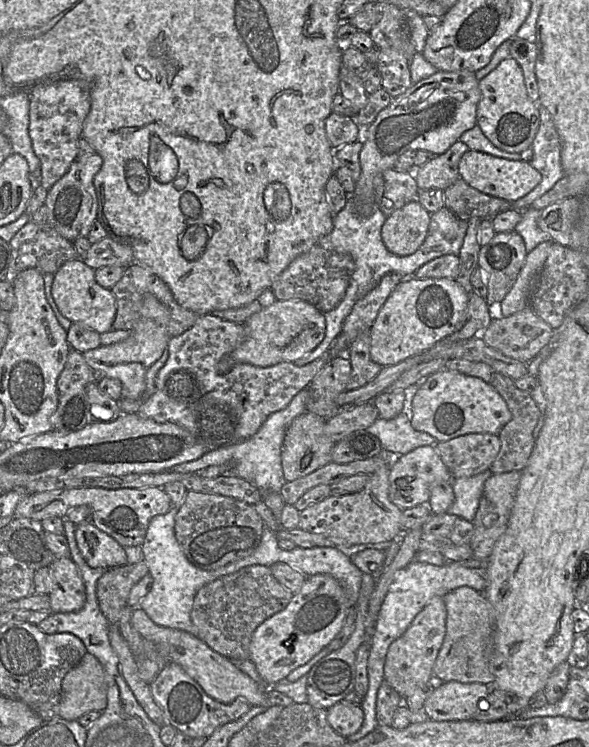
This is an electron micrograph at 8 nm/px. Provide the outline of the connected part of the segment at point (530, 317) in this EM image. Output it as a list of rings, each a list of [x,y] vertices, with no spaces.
[[[530,307],[500,319],[492,319],[480,334],[483,341],[505,356],[528,363],[546,347],[553,329]]]

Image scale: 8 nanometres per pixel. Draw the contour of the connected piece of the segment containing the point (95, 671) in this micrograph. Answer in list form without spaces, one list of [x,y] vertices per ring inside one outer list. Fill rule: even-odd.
[[[87,652],[79,664],[70,670],[62,681],[60,718],[68,721],[79,720],[90,711],[103,712],[107,707],[106,673],[100,661]]]

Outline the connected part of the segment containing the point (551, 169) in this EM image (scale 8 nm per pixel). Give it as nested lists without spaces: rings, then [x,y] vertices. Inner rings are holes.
[[[537,104],[539,126],[532,142],[533,156],[530,164],[542,176],[540,183],[527,195],[511,203],[511,209],[524,211],[564,176],[561,166],[560,138],[548,110]]]

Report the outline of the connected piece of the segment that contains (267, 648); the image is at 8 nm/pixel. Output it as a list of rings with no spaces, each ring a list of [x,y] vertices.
[[[328,574],[307,577],[288,605],[266,619],[254,631],[250,642],[250,660],[267,685],[274,685],[304,665],[321,651],[340,631],[349,609],[349,601],[339,582]]]

